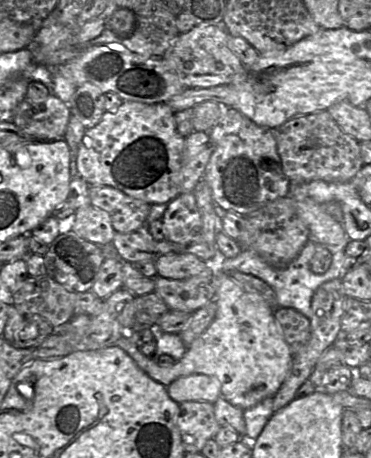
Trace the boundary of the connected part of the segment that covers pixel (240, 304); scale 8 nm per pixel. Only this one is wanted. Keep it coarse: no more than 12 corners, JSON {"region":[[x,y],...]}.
{"region":[[212,267],[215,318],[160,367],[165,387],[207,375],[246,410],[278,392],[294,356],[273,308]]}

